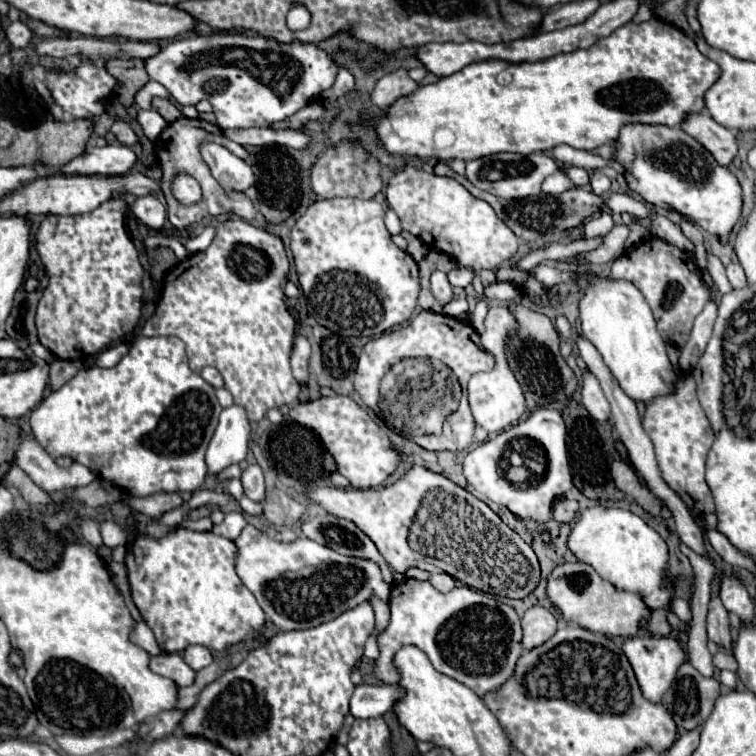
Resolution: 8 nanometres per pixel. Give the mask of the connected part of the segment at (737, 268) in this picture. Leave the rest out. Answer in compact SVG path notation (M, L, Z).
M731 263L731 265L727 267L727 277L729 277L729 281L731 281L733 289L743 289L743 287L747 285L745 271L741 269L741 265L739 265L739 263Z

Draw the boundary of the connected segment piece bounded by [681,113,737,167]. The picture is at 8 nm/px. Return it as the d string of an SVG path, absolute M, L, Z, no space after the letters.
M709 113L689 115L681 129L691 135L695 141L699 141L721 167L729 167L733 157L737 155L737 143L735 133L723 125L719 125Z

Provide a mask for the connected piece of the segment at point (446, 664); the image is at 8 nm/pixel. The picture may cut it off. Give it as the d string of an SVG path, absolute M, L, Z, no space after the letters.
M407 579L405 583L393 585L389 607L391 607L391 621L389 621L389 627L379 635L379 657L375 663L375 675L383 683L399 681L399 673L391 671L391 655L403 645L417 645L421 651L427 653L429 661L439 673L467 685L479 697L485 697L487 693L495 693L505 681L509 681L509 677L513 677L517 659L521 657L521 651L523 651L521 649L523 629L515 609L505 603L499 603L495 595L475 591L465 585L455 587L449 593L439 593L429 581Z

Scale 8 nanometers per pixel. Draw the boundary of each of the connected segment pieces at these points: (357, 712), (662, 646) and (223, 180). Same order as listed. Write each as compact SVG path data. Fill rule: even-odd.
M357 685L349 701L349 713L355 719L381 717L401 695L403 689L399 685Z
M641 635L641 637L631 637L625 641L623 651L627 655L627 659L633 665L633 671L637 675L637 681L641 685L643 695L649 701L661 701L663 693L671 687L677 669L685 663L685 649L681 645L681 641L677 637L659 637L659 635Z
M203 143L201 157L225 191L247 191L255 183L253 169L223 145Z

